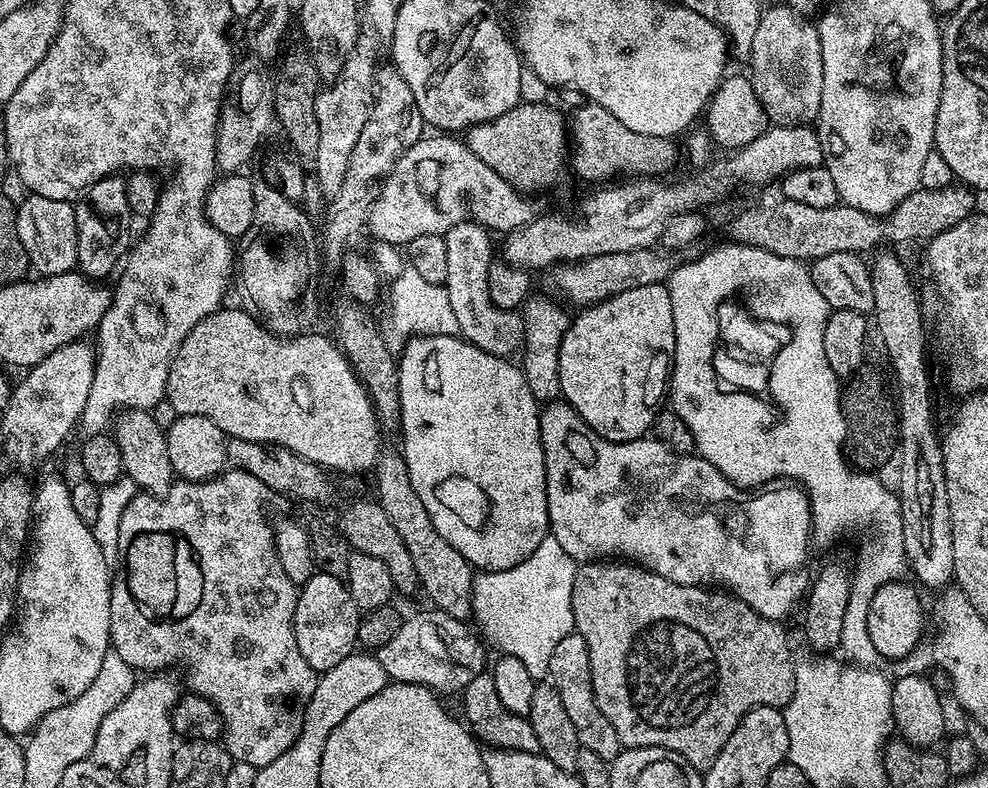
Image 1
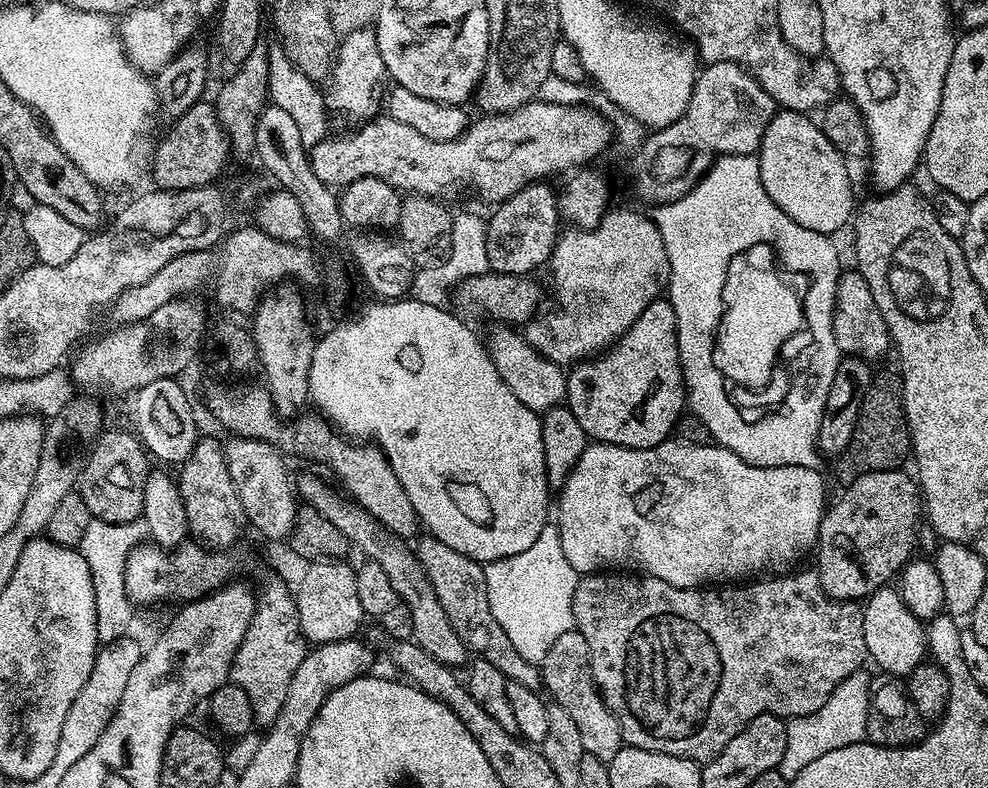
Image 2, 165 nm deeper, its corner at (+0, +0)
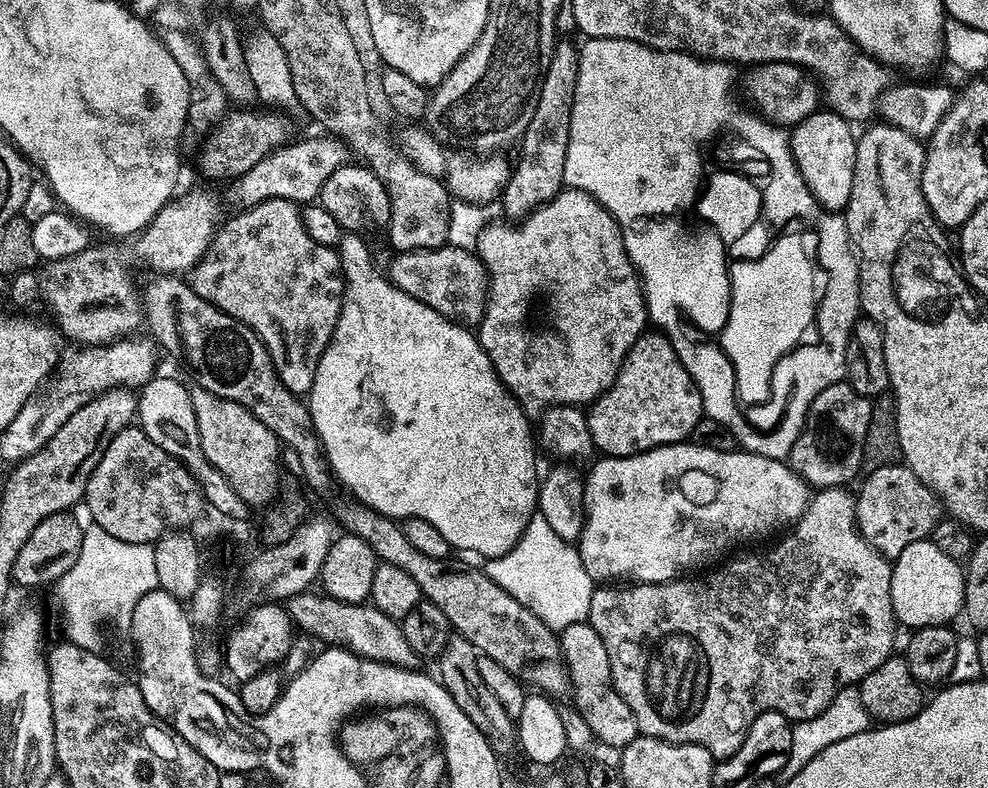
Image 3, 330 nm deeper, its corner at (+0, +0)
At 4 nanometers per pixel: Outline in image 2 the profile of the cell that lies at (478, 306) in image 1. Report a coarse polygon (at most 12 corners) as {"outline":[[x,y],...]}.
{"outline":[[515,327],[486,336],[502,382],[534,413],[565,403],[568,377]]}

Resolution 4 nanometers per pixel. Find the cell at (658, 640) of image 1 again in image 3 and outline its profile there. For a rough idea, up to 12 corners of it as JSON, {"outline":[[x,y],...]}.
{"outline":[[821,488],[701,580],[596,586],[641,736],[724,760],[893,655],[893,565]]}

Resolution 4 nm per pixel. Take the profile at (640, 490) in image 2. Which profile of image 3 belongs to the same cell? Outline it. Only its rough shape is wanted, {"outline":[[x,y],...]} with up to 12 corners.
{"outline":[[691,442],[586,472],[596,582],[665,584],[795,525],[783,460]]}

